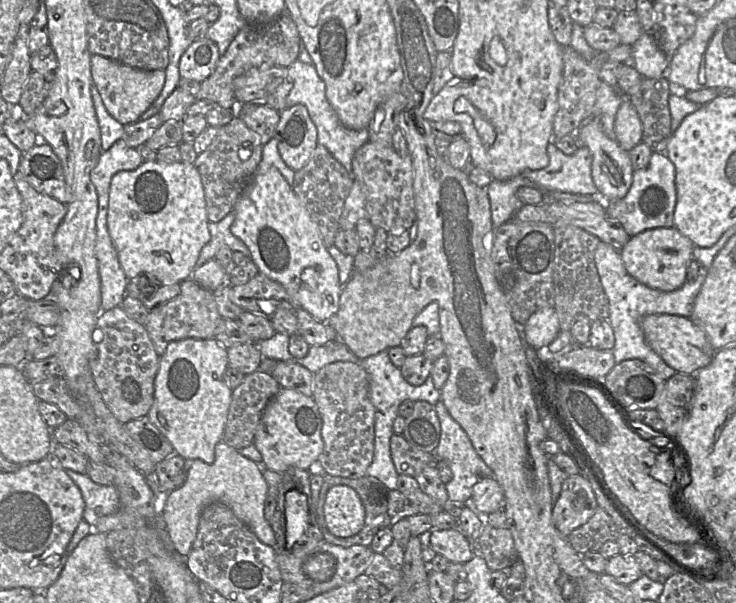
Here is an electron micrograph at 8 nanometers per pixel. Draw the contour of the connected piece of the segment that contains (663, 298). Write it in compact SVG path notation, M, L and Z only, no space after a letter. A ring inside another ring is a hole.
M602 241L599 242L595 251L594 262L603 290L608 298L609 315L607 320L611 324L615 336L612 353L616 363L639 359L649 364L664 380L668 380L677 372L668 366L647 343L641 327L642 319L650 314L669 314L690 318L695 298L704 283L705 275L699 274L695 279L686 281L679 289L671 292L656 290L629 275L620 251Z

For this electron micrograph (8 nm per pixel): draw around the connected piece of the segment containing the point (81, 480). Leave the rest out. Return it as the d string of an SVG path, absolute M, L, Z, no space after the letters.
M68 469L66 472L79 487L84 498L83 520L94 526L101 517L118 511L120 499L114 485L100 485L93 482L87 474L80 474Z

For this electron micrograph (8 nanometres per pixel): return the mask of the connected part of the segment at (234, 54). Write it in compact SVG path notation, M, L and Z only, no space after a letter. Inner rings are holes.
M283 12L275 20L262 25L247 24L241 29L226 51L220 56L215 70L203 82L195 100L208 100L223 109L236 109L241 105L234 96L233 81L252 67L283 66L289 67L298 59L301 37L297 26L287 12Z

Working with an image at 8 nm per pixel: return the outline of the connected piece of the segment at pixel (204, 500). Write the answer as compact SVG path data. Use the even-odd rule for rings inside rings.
M223 441L215 448L215 461L207 464L200 459L191 461L191 467L184 484L167 493L162 504L162 519L169 538L175 548L175 552L182 556L189 555L193 542L197 536L200 514L203 508L212 503L220 502L228 506L238 519L240 519L265 545L274 547L276 537L270 524L264 517L264 504L268 496L268 485L262 474L262 467L254 461L241 455L238 450L228 446Z

